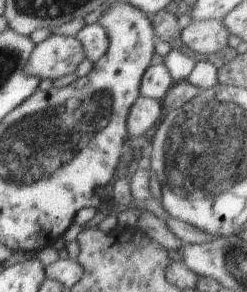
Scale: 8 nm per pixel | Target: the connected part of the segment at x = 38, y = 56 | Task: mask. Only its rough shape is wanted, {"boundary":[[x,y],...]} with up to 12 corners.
{"boundary":[[74,36],[35,45],[24,72],[40,81],[73,74],[85,59]]}

